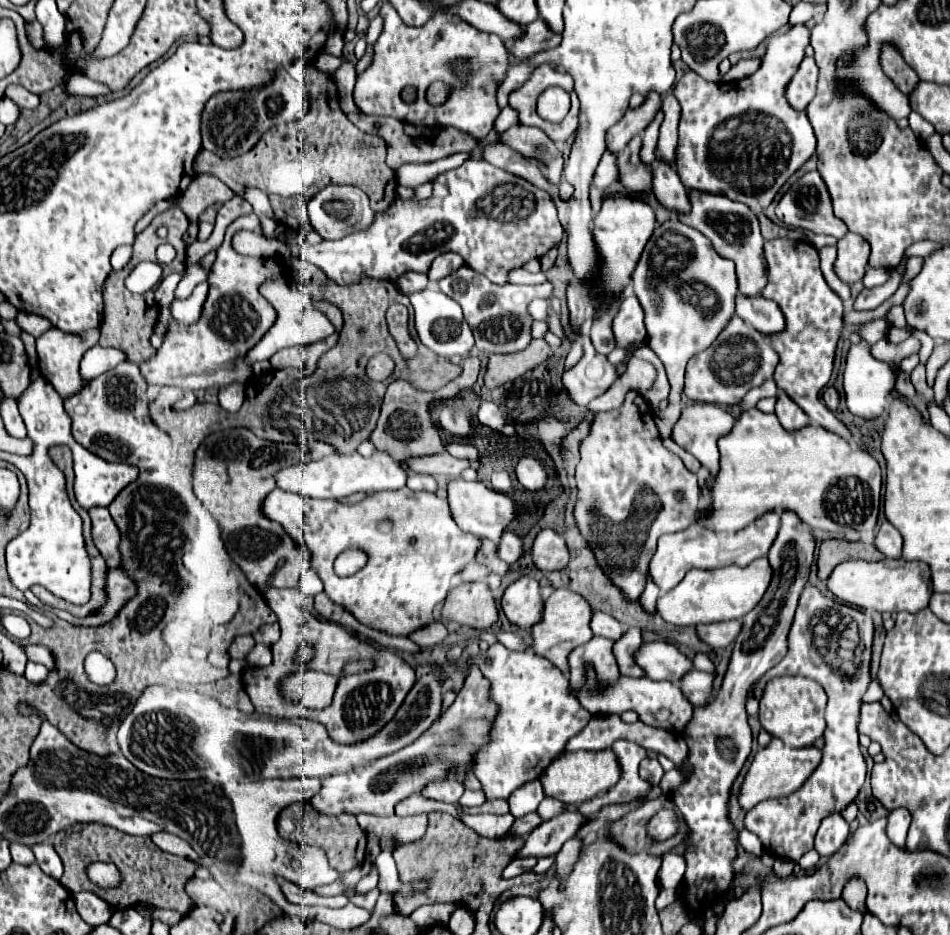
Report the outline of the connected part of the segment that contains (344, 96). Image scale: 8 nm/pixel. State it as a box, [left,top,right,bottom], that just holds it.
[334,61,360,121]

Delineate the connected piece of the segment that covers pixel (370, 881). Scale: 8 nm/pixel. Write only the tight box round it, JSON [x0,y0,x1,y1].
[354,869,378,895]

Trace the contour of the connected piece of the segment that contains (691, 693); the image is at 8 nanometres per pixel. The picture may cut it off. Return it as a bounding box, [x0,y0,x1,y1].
[680,671,714,707]

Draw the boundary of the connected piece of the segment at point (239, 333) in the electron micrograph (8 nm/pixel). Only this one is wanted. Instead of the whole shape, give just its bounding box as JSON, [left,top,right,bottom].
[140,213,286,391]

